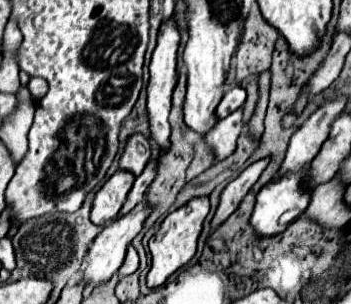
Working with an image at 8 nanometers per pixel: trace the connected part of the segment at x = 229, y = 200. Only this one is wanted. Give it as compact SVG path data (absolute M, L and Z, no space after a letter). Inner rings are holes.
M262 159L262 161L256 161L248 167L248 171L242 171L234 181L230 181L226 185L226 189L222 191L220 195L220 205L218 205L218 211L214 213L214 219L210 223L210 231L216 231L240 205L240 201L244 199L244 195L252 189L252 185L258 181L258 177L262 175L262 171L266 169L268 165L268 159Z

